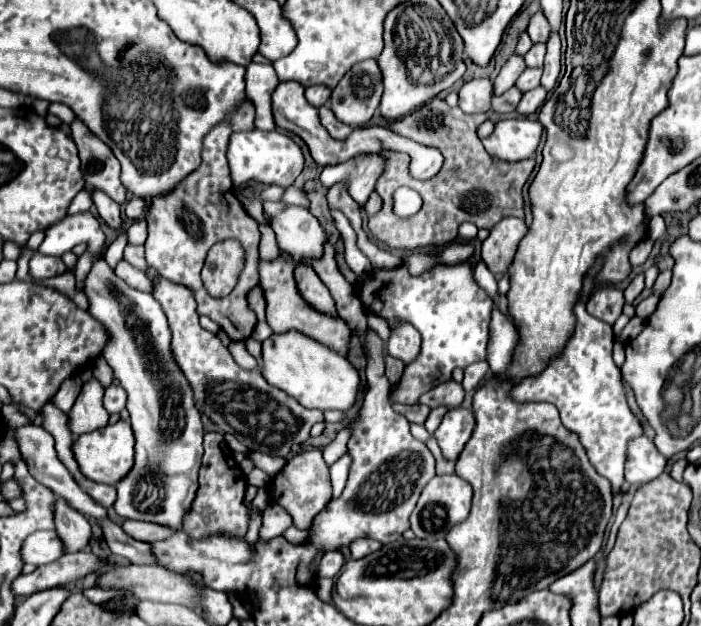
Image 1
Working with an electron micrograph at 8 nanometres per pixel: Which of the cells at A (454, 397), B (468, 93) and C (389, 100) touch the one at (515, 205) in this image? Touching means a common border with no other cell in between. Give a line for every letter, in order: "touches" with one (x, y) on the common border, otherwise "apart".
A: apart
B: touches (469, 113)
C: touches (412, 110)

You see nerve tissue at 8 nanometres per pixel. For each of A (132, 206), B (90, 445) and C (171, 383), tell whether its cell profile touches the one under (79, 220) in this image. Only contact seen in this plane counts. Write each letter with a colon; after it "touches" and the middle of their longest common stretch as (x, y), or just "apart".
A: apart
B: apart
C: touches (94, 260)

